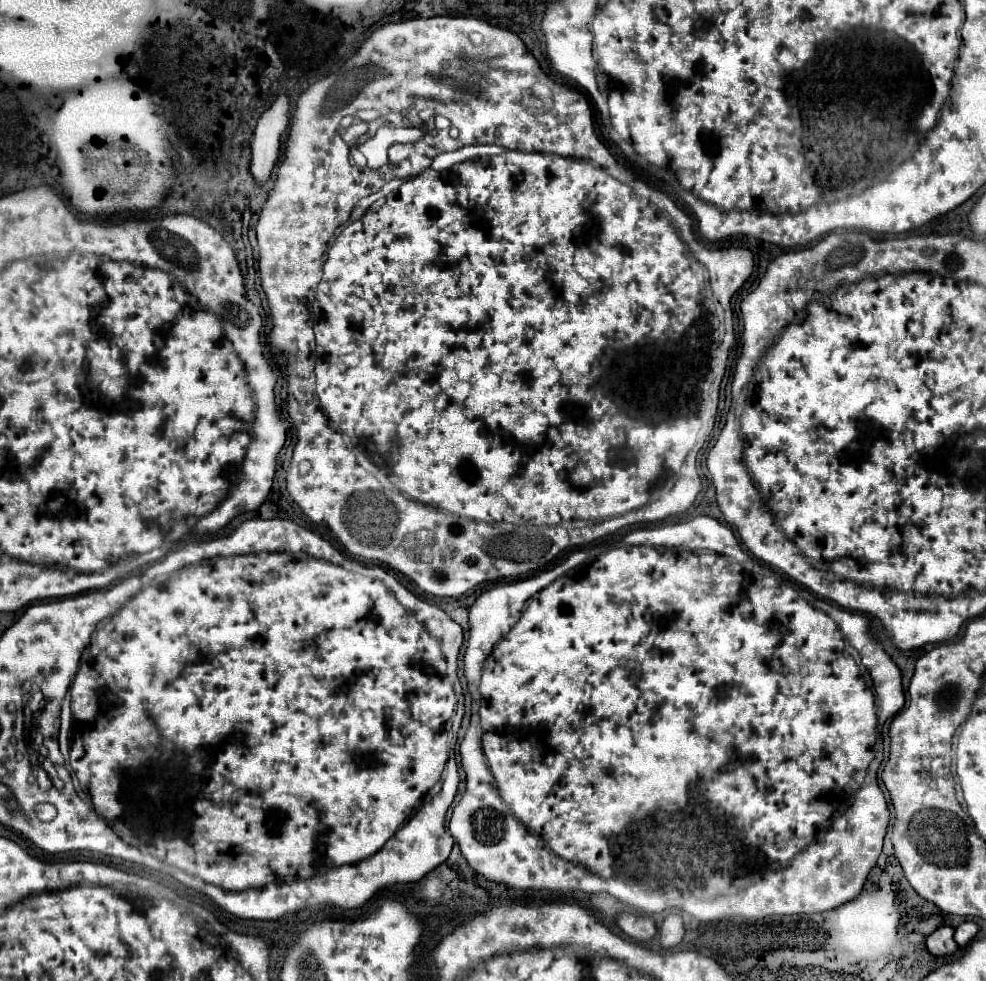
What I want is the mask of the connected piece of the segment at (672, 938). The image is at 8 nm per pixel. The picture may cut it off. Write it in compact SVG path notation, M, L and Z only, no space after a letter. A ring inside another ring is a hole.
M677 914L667 916L661 924L659 936L661 936L661 946L663 948L677 946L683 940L683 920L681 920L681 916L677 916Z

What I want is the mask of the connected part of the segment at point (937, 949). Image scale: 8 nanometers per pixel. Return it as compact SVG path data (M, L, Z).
M941 926L933 934L927 936L927 948L933 956L949 956L955 954L957 944L953 940L953 928L951 926Z

